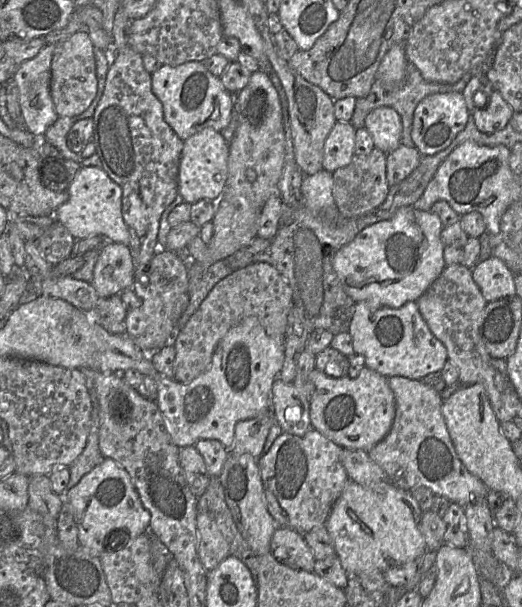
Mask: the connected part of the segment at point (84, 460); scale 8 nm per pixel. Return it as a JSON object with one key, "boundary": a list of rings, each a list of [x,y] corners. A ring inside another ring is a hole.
{"boundary":[[[86,369],[86,387],[92,404],[90,431],[83,452],[68,467],[70,479],[66,491],[77,485],[84,475],[101,464],[105,459],[99,449],[99,402],[95,387],[95,378],[96,371]]]}

